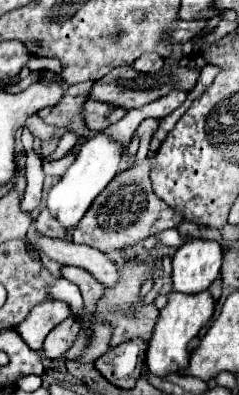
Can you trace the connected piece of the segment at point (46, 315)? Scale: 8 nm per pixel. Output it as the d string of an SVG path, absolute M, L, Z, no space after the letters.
M44 301L40 305L36 305L32 309L32 313L16 327L18 335L26 341L26 345L30 349L40 349L42 341L46 339L46 335L58 325L62 323L66 317L70 317L70 309L66 303L62 301Z

